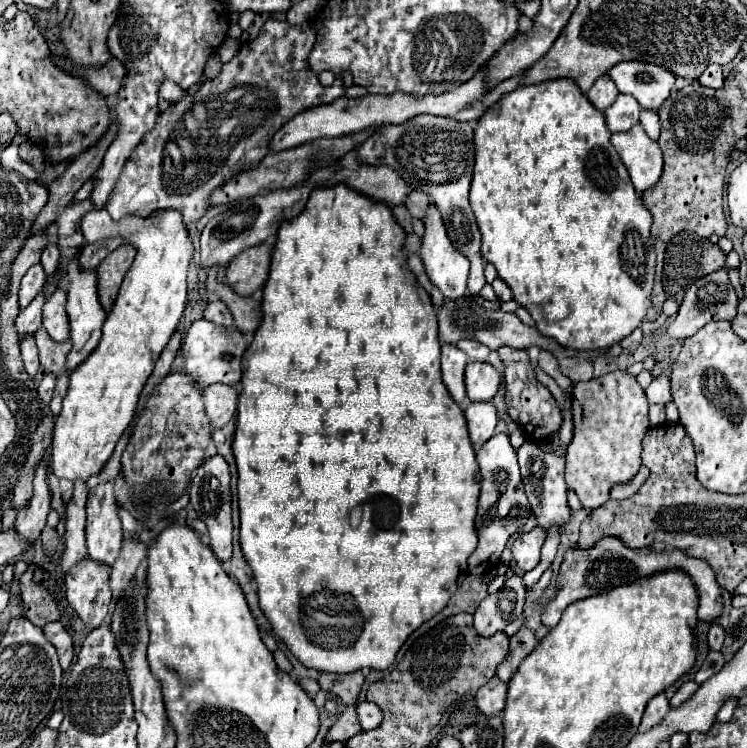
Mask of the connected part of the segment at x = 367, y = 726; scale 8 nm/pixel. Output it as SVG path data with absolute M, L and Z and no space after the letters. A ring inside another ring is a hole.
M359 702L357 716L359 716L359 722L361 722L363 730L375 730L383 722L383 712L373 702Z

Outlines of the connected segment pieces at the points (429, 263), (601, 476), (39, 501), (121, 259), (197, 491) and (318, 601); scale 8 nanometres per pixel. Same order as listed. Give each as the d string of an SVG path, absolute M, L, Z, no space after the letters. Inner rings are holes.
M431 202L431 206L427 208L427 216L423 220L425 224L425 234L421 238L421 258L423 258L423 264L425 264L425 272L429 276L429 280L441 290L441 294L445 298L461 298L467 290L467 274L469 274L469 262L467 258L463 258L451 244L449 236L447 236L447 230L445 230L445 224L443 224L443 218L437 210L437 206Z
M625 370L609 372L601 378L593 378L591 382L579 382L573 386L573 440L567 448L565 456L565 484L569 490L577 494L583 508L595 510L609 500L609 492L615 484L627 484L641 468L641 442L645 432L649 430L647 418L647 396L645 390L637 384L635 376Z
M49 458L37 464L33 478L33 496L27 502L27 506L21 508L17 514L17 522L15 522L17 534L27 540L39 538L41 530L45 528L47 514L51 510L51 488L47 484L47 466L49 466Z
M123 244L117 250L113 250L99 266L97 266L97 274L99 274L99 300L105 308L105 312L109 312L113 308L113 302L117 298L119 286L127 274L127 270L131 268L133 260L135 260L135 246L131 244Z
M211 456L205 460L205 464L197 470L195 478L189 486L189 502L199 518L207 524L209 538L211 538L211 550L217 556L217 560L231 560L231 538L233 538L233 522L231 522L231 494L229 494L229 466L223 456Z
M347 186L315 190L305 210L293 218L293 222L285 222L279 230L269 280L263 288L263 322L243 354L243 390L239 396L239 416L233 440L233 454L239 470L241 550L259 586L259 606L275 634L303 666L319 672L347 674L363 668L389 668L409 634L447 606L449 598L467 576L467 558L477 546L475 514L481 490L479 466L469 440L465 414L441 380L441 346L431 298L407 268L403 242L405 232L395 222L389 206L367 202L367 198L355 194L355 190L347 190ZM357 508L361 510L361 518L353 524L351 514Z

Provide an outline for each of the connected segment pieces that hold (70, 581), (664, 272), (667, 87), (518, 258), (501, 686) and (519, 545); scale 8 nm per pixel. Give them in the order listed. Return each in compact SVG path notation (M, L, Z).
M89 556L75 564L65 576L67 602L89 626L97 628L109 614L109 576L111 566L93 562Z
M681 232L673 236L669 242L665 242L665 254L663 254L663 268L661 268L661 284L665 290L667 298L673 298L677 302L683 300L683 294L703 274L711 274L719 268L725 266L725 252L717 246L711 244L707 238L701 238L697 234Z
M619 62L607 70L607 76L615 82L617 90L637 98L641 108L659 110L673 90L675 76L655 64L647 62Z
M559 78L559 80L547 80L543 84L531 84L521 86L513 90L511 94L505 94L493 108L489 108L475 128L475 172L471 182L471 208L477 220L477 226L481 230L483 242L481 242L481 254L485 262L493 264L497 270L497 276L507 282L507 286L513 292L513 300L523 306L535 320L537 330L559 342L559 346L591 352L591 350L609 350L623 338L627 338L635 328L641 326L641 322L647 318L649 306L651 306L651 288L655 278L655 250L649 236L651 228L651 214L645 208L643 200L635 192L629 174L615 152L615 148L609 142L611 132L605 126L605 118L601 110L595 110L595 106L589 104L587 96L577 88L573 80Z
M491 678L491 682L487 682L487 686L483 686L477 692L475 702L481 714L497 716L505 708L505 698L507 698L507 684L499 682L499 678Z
M533 528L531 532L521 534L513 542L513 550L511 550L513 552L513 560L523 572L533 570L539 564L539 552L541 552L543 542L545 542L545 534L539 528Z

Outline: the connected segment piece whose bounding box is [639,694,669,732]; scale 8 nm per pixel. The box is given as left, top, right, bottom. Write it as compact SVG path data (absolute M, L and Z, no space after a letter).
M657 694L655 698L651 698L647 702L647 708L645 708L645 714L643 714L643 720L639 724L639 732L647 732L651 730L653 726L657 726L663 718L663 714L667 714L669 710L669 700L665 694Z

